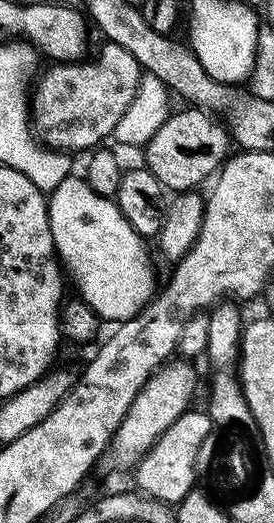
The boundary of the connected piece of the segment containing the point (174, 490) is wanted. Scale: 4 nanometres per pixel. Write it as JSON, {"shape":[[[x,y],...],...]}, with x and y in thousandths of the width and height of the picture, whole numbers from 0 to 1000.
{"shape":[[[719,778],[682,782],[599,832],[569,845],[536,866],[504,880],[482,910],[507,937],[536,950],[562,950],[577,958],[646,962],[686,946],[697,935],[712,933],[708,895],[723,889],[723,864],[737,849],[766,836],[766,826],[785,826],[788,815],[752,786]]]}

